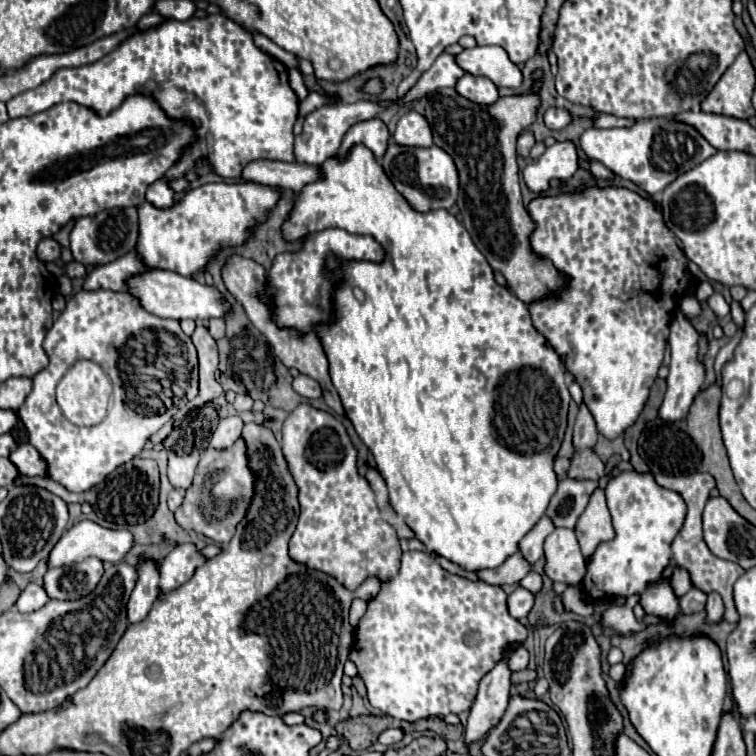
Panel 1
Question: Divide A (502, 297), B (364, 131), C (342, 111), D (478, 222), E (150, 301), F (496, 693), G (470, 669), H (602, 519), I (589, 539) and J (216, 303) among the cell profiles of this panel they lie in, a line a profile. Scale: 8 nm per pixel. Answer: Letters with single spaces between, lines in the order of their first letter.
A
B
C
D
E J
F
G
H I

